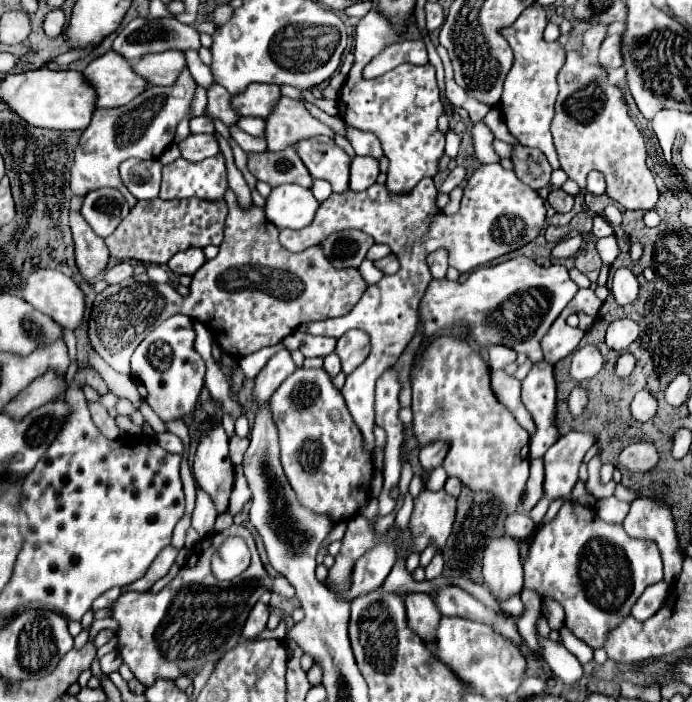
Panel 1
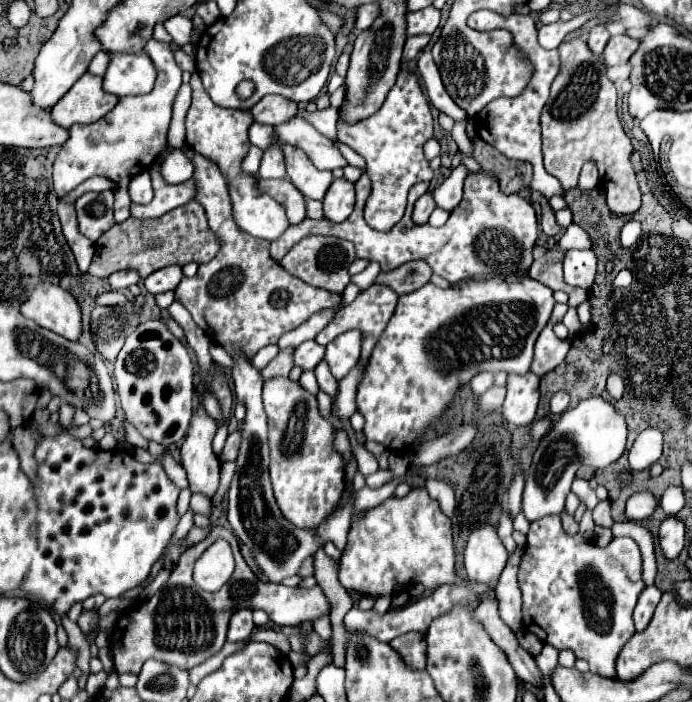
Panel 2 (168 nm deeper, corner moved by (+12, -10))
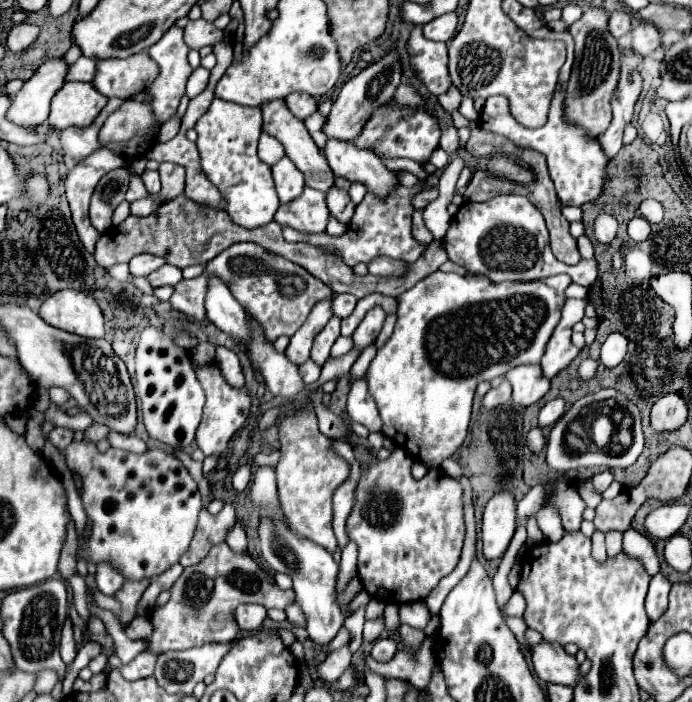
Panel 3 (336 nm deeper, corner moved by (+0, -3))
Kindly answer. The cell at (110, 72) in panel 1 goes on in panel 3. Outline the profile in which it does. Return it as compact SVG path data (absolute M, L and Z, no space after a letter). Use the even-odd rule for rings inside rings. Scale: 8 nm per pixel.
M68 82L52 98L48 122L58 130L68 126L88 126L102 112L106 102L108 98L96 92L92 82Z

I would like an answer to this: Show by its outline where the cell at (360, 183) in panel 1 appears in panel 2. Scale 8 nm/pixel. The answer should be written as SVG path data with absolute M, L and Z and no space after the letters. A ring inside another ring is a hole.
M344 177L336 179L326 195L324 195L324 219L332 221L332 223L340 223L344 219L348 219L348 215L352 213L352 203L354 203L354 185L350 181L346 181Z

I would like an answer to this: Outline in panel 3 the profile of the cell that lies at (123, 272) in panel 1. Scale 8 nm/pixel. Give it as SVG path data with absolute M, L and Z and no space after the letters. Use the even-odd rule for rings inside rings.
M138 254L130 260L130 274L132 276L148 276L150 272L158 270L162 264L166 264L164 258L154 254Z

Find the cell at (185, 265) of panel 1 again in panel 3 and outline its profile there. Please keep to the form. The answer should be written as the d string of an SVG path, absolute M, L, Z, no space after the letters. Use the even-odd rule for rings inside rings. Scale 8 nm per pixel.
M164 264L164 266L160 266L156 272L152 272L152 274L148 276L148 280L150 280L150 284L152 284L154 288L166 286L166 284L176 286L176 284L182 280L182 270L176 268L176 266L172 266L172 264Z

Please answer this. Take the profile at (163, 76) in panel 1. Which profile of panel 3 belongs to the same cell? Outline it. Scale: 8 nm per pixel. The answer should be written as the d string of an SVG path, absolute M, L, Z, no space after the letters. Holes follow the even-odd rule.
M148 52L128 56L128 60L100 60L94 86L104 96L130 98L142 92L158 76L158 64Z

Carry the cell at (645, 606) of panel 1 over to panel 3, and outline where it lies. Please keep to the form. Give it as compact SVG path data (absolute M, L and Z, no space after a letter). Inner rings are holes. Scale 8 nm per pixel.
M656 574L652 576L652 582L650 582L650 590L648 590L648 596L646 596L646 612L650 616L650 620L658 620L666 608L668 608L668 592L670 592L672 584L668 582L666 576L662 574Z

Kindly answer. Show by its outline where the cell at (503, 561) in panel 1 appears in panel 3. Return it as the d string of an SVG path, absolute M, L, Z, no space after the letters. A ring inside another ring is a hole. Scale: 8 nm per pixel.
M510 492L494 494L482 518L482 554L486 560L498 560L504 556L516 530L514 496Z

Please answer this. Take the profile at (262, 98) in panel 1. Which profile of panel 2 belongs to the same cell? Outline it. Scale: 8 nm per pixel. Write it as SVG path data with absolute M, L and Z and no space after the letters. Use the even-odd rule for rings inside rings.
M268 95L268 97L260 99L260 103L256 103L254 109L250 109L250 113L254 115L254 121L258 121L258 123L282 125L282 123L288 123L290 119L296 117L298 103L284 99L284 97Z

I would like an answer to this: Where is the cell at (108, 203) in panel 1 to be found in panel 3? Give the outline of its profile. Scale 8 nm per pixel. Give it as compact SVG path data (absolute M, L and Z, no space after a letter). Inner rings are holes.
M138 158L132 162L132 166L124 166L124 168L116 168L108 172L106 176L102 176L102 180L98 182L94 190L94 196L90 202L90 220L92 220L92 226L100 234L112 228L114 210L118 208L120 202L124 202L124 194L128 190L130 168L142 174L146 170L146 158Z

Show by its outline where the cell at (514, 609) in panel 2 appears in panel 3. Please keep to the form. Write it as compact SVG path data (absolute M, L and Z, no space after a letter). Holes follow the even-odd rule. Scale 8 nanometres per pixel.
M514 592L512 598L510 598L510 602L508 602L508 606L506 606L506 612L510 616L522 616L524 614L524 596L520 596L518 592Z

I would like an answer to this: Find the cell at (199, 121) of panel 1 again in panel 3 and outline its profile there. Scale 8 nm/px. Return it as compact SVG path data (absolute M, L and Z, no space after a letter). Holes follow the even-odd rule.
M202 66L196 68L196 70L190 74L190 78L188 78L188 84L186 84L186 96L188 96L188 98L198 96L198 94L206 88L208 76L210 76L208 70L204 70Z

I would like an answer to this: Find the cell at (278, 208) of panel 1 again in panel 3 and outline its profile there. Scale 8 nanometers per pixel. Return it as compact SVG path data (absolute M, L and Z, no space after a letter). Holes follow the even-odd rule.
M214 98L208 112L196 122L198 150L202 158L202 170L212 184L218 186L228 206L230 218L244 228L260 228L270 224L280 200L272 182L272 170L258 158L258 138L262 134L262 110L242 104L232 104Z

